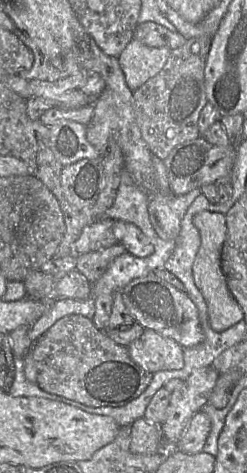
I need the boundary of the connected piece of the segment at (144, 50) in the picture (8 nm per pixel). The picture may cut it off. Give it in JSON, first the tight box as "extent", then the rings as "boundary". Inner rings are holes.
{"extent":[118,39,171,91],"boundary":[[[132,39],[118,56],[127,86],[135,91],[156,76],[164,67],[171,51],[167,47],[149,47]]]}

